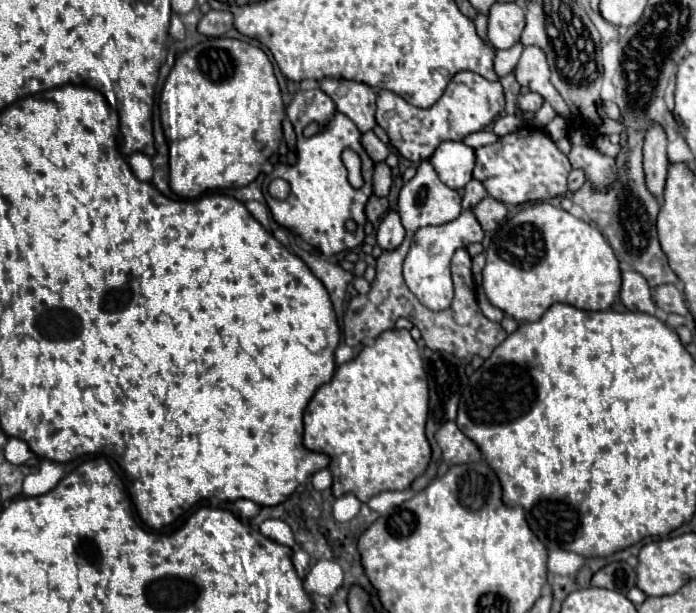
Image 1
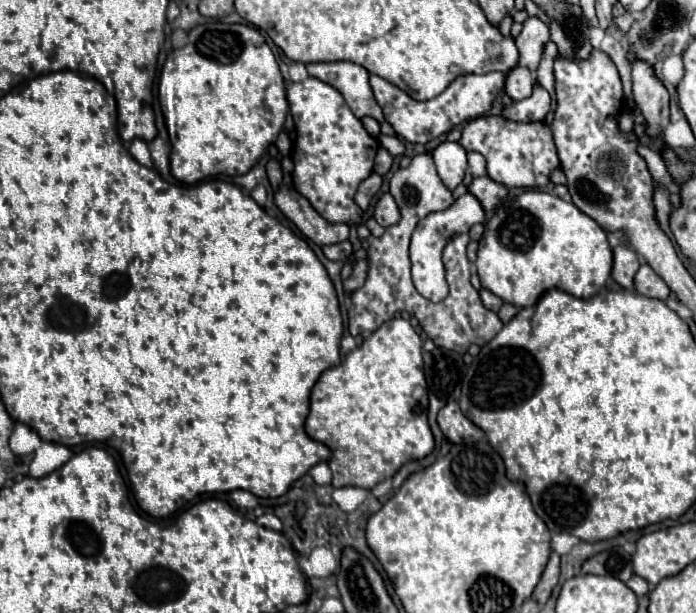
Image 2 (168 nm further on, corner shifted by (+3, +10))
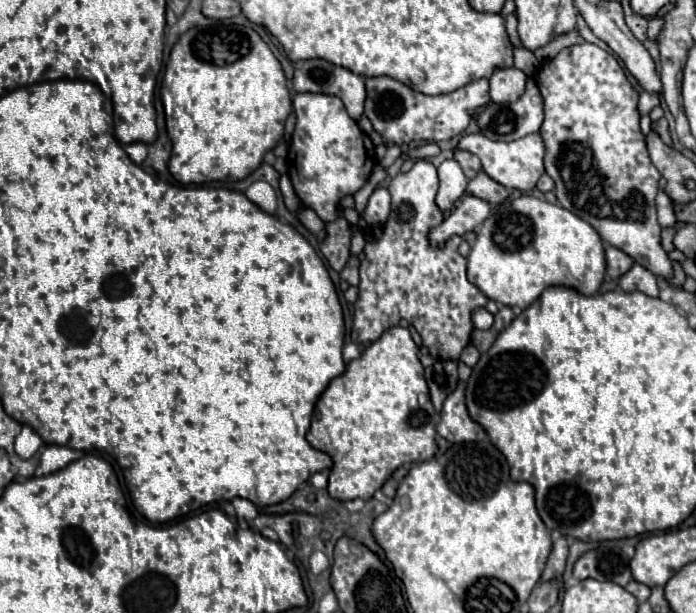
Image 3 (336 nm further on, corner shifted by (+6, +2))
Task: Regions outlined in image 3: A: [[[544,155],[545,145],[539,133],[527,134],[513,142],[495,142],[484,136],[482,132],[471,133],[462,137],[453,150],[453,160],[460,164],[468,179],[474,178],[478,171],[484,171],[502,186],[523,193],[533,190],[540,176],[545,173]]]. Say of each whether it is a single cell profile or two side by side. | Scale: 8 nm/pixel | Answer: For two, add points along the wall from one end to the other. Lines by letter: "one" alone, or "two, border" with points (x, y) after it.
A: two, border (456, 148), (471, 151), (479, 159), (482, 170)

